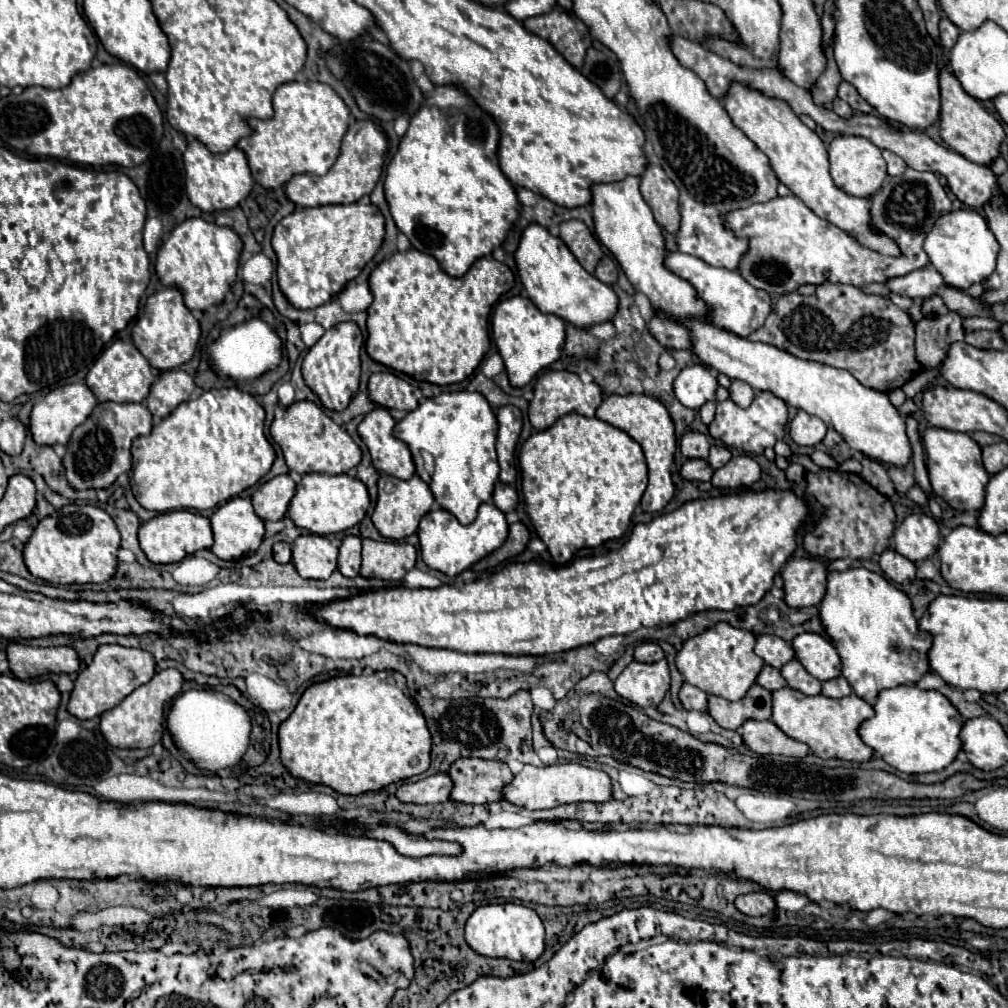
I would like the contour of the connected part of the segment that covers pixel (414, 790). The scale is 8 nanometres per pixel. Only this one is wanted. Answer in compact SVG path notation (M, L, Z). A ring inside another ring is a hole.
M446 772L428 776L424 780L418 780L414 784L404 784L398 788L396 796L402 802L416 802L416 804L434 804L434 802L446 802L450 800L450 792L454 788L454 782Z

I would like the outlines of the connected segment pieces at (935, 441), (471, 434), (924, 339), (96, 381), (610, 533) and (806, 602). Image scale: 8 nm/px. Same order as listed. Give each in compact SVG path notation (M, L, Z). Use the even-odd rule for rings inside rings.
M926 428L924 444L928 452L928 476L934 488L944 502L948 502L954 510L970 510L980 512L986 500L986 484L990 482L990 474L982 464L980 446L962 432L944 430L944 428Z
M444 392L433 398L426 398L420 406L408 412L396 426L394 436L408 444L414 456L420 456L420 450L426 450L436 460L436 470L432 476L426 478L436 502L452 512L460 524L472 524L476 518L476 510L480 504L490 502L494 492L494 484L498 482L498 460L496 460L496 436L498 436L498 420L494 410L490 408L488 400L478 392Z
M948 312L940 318L922 318L916 322L916 358L924 370L936 368L950 350L950 344L962 340L962 318L954 312Z
M116 340L90 368L86 384L100 402L142 402L150 392L150 386L154 384L154 374L150 362L138 352L138 348L134 348L132 342Z
M576 412L558 418L548 430L532 434L524 442L518 460L528 516L556 564L566 564L580 548L596 548L606 540L622 538L648 484L648 466L640 444L624 430L596 416L586 418Z
M790 558L782 568L782 578L788 606L816 606L826 594L828 566L816 558Z

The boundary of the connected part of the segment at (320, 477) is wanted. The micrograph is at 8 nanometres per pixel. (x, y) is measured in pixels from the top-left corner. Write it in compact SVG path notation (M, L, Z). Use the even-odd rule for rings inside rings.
M314 472L302 476L302 482L296 488L296 496L290 502L288 514L298 528L304 528L312 534L328 536L356 526L366 516L368 508L370 508L370 496L362 480L348 474L328 476L328 474Z

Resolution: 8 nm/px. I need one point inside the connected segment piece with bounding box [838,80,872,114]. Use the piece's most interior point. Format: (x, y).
(847, 92)

